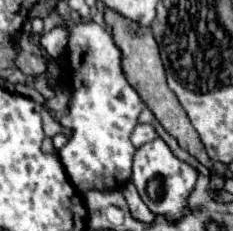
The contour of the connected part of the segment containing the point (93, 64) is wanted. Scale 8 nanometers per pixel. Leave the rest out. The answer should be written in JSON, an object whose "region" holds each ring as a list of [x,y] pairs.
{"region":[[[78,21],[76,25],[66,25],[66,29],[68,29],[66,59],[68,59],[68,71],[70,71],[70,77],[68,77],[70,103],[68,103],[68,113],[60,119],[60,123],[72,129],[74,135],[60,149],[60,161],[66,169],[68,179],[80,193],[86,193],[88,189],[116,189],[116,187],[122,187],[132,175],[132,157],[136,153],[136,147],[132,145],[130,135],[138,125],[138,115],[142,113],[144,103],[140,95],[126,81],[120,49],[116,47],[112,33],[106,27],[94,21]]]}

